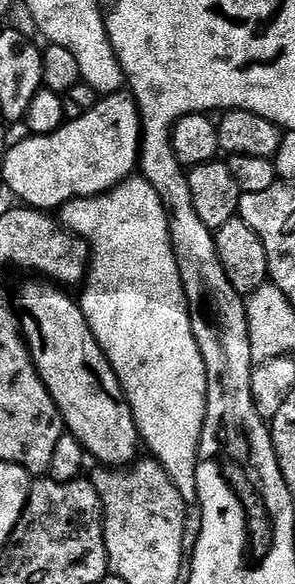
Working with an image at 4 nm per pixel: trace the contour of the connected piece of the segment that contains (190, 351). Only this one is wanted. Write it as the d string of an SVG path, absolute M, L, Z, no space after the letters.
M132 176L104 194L92 198L74 198L64 203L62 214L62 225L76 239L82 240L89 251L89 269L82 283L83 298L78 299L78 304L121 384L142 445L148 446L151 449L148 450L150 457L161 463L165 472L169 472L183 499L188 504L198 503L195 489L199 441L207 413L207 377L203 357L193 336L191 314L187 310L187 297L177 272L167 209L163 207L161 196L157 196L154 186L150 186L141 176Z

